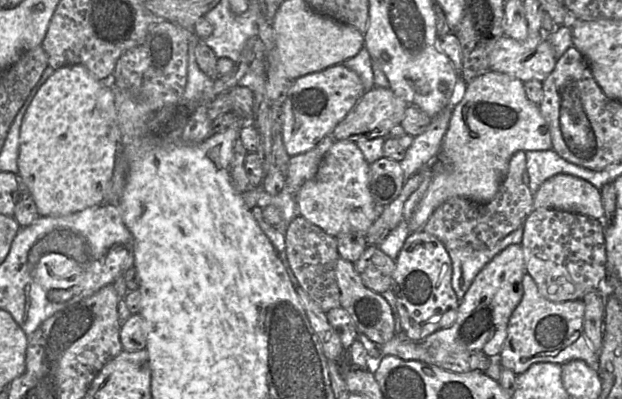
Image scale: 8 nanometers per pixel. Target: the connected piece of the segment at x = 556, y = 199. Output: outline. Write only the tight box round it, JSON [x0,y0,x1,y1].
[533,174,602,220]

